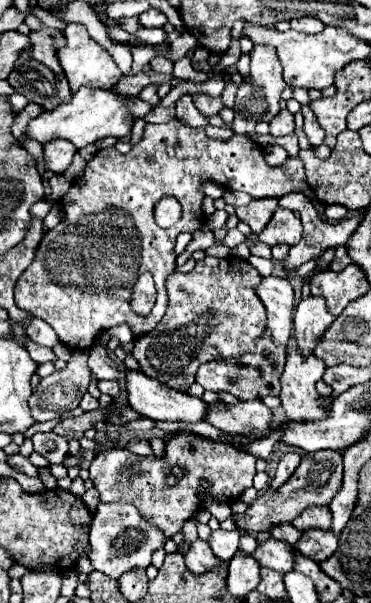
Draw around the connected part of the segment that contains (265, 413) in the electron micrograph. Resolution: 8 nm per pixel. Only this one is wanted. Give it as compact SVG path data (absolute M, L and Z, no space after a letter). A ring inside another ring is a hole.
M222 400L208 406L206 422L228 434L260 434L266 436L272 426L272 412L262 400L246 400L224 404Z

